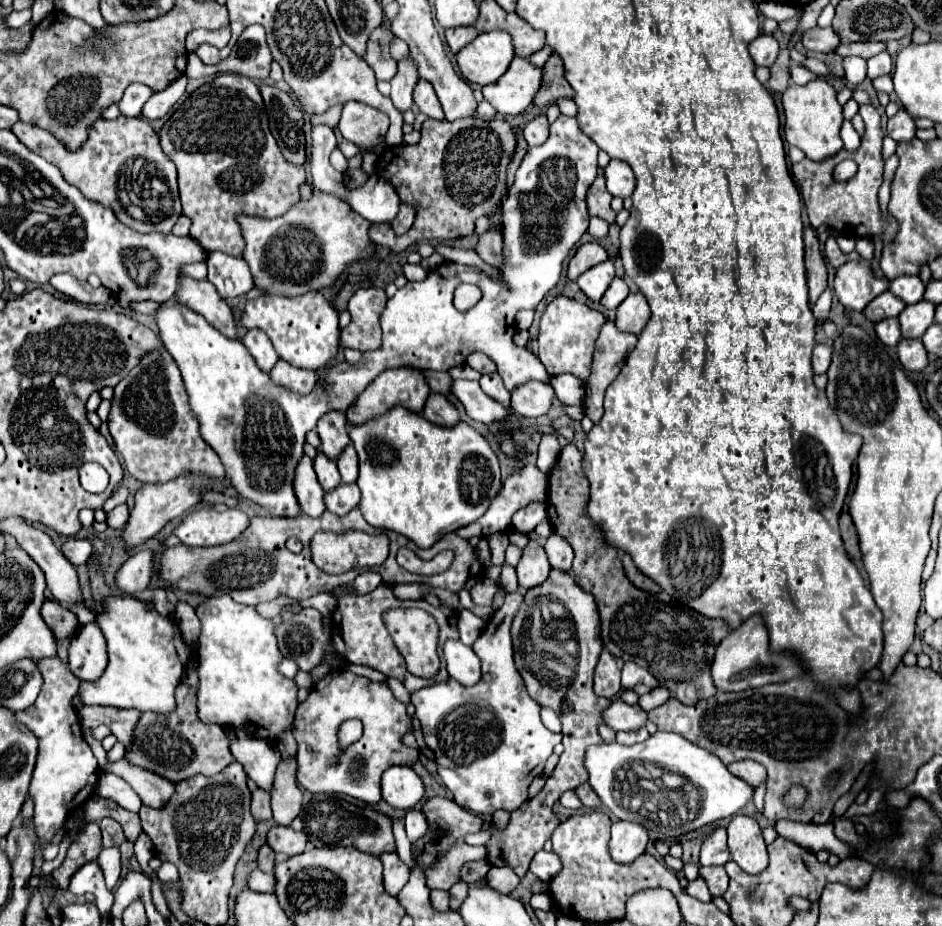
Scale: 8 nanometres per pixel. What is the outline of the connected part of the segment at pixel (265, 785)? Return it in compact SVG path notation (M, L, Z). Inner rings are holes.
M226 728L226 734L230 738L230 750L244 766L248 778L252 778L258 788L272 792L276 768L280 764L280 750L276 744L268 744L268 740L262 738L252 738L244 730Z

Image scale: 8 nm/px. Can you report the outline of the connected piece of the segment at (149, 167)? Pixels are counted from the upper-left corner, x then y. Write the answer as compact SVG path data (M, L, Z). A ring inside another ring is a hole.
M100 118L90 130L90 138L76 152L68 152L50 132L32 124L16 122L12 132L30 150L56 164L68 184L84 192L88 200L110 208L122 224L136 232L168 234L182 214L176 186L176 164L164 154L158 134L144 118Z

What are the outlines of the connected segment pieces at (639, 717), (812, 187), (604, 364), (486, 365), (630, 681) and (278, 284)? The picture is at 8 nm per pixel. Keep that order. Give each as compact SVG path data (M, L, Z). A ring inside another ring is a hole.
M614 700L612 706L604 712L604 722L616 732L632 732L646 726L648 714L640 706L624 704L622 700Z
M872 104L860 106L858 114L864 118L866 132L864 132L862 144L856 152L840 150L836 156L822 160L822 162L812 162L812 160L804 158L802 162L792 166L792 174L796 178L800 194L804 198L810 224L814 228L826 224L828 228L832 228L838 234L848 236L848 238L874 238L884 232L884 242L890 242L898 230L898 224L890 216L888 216L888 222L884 224L880 218L880 208L878 208L878 188L882 184L882 170L884 170L884 160L882 160L884 132L880 126L880 114L876 112L876 108ZM844 158L854 160L858 164L858 172L846 182L834 182L832 170Z
M606 322L604 330L596 340L596 352L592 360L592 374L586 382L586 400L584 414L596 424L602 418L602 400L610 382L622 370L628 354L636 346L636 336L628 332L618 332L614 322Z
M474 352L472 356L468 356L466 360L468 366L472 366L474 370L478 370L480 374L490 374L490 372L496 372L496 364L482 352Z
M626 662L622 668L622 688L634 688L636 684L646 684L646 686L658 686L658 680L644 668Z
M314 190L314 196L310 200L300 200L300 204L292 206L284 216L272 220L238 216L238 220L246 240L246 250L242 258L252 270L254 284L258 288L264 288L266 294L304 294L308 290L320 290L324 286L330 286L350 262L368 258L372 254L372 242L368 238L370 222L356 214L346 202L320 190Z

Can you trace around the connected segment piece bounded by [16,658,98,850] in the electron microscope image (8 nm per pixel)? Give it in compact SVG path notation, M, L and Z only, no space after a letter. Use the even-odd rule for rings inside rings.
M60 658L36 660L36 664L44 676L44 686L36 702L24 712L16 712L16 718L34 732L40 744L28 796L34 802L32 822L34 822L34 830L38 836L38 846L40 850L44 850L52 842L52 838L60 832L68 816L74 812L72 802L76 800L78 804L92 796L92 790L96 788L96 782L98 782L98 760L96 756L92 756L90 746L84 742L78 714L70 704L70 700L80 688L80 680L72 676L68 666L60 662ZM86 784L88 784L88 792L82 798L78 794L82 792Z

